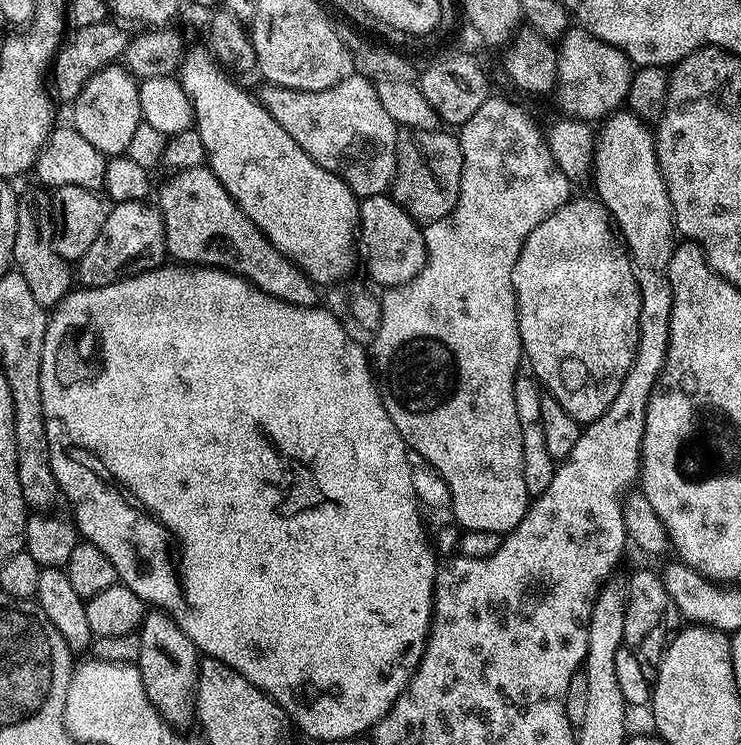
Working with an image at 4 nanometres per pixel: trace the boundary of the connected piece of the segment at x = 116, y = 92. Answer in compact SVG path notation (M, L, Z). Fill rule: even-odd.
M124 66L104 68L98 74L94 74L94 78L86 84L78 94L78 98L71 105L71 127L76 128L78 134L82 134L82 138L86 138L86 142L90 142L90 146L94 146L94 150L98 150L105 158L125 155L130 146L130 140L134 135L134 130L137 130L141 123L140 103L138 102L139 89L140 85L137 78Z

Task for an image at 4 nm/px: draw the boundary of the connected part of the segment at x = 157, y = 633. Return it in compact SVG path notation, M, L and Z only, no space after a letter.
M148 610L138 629L142 638L142 654L138 661L142 686L148 701L159 709L161 715L173 718L179 712L189 711L196 691L196 669L198 653L194 642L174 622L174 618L163 610Z

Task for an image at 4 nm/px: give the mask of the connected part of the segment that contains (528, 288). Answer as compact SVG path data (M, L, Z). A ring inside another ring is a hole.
M589 198L589 200L576 199L569 199L567 204L563 204L558 210L554 210L554 214L550 214L550 218L546 218L546 222L538 222L538 226L534 226L534 230L530 230L530 234L524 239L524 245L518 254L518 262L514 262L512 285L514 286L516 309L518 310L520 346L527 367L532 375L539 380L541 389L547 395L554 397L562 406L562 410L566 410L566 414L570 414L580 421L581 425L587 426L602 414L606 414L610 402L614 402L614 398L618 398L618 390L622 390L622 382L630 370L632 359L636 356L636 347L640 337L640 291L638 290L638 282L634 278L632 258L628 255L628 250L624 247L608 211L595 198Z

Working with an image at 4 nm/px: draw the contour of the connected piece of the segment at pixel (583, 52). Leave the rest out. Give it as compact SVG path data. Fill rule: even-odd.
M569 27L558 48L560 79L558 97L573 117L585 122L600 122L627 101L634 65L625 52L594 38L582 27Z

